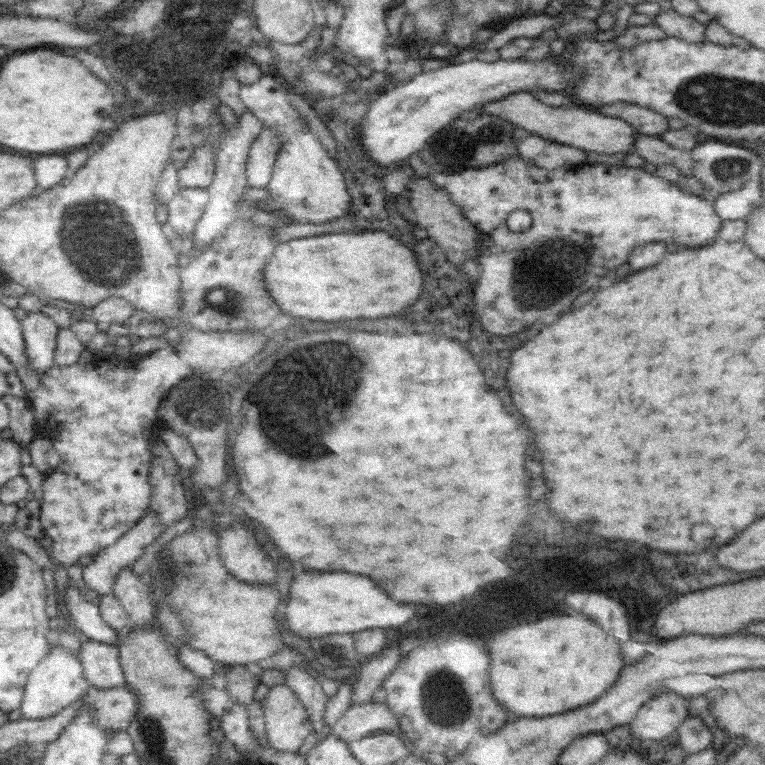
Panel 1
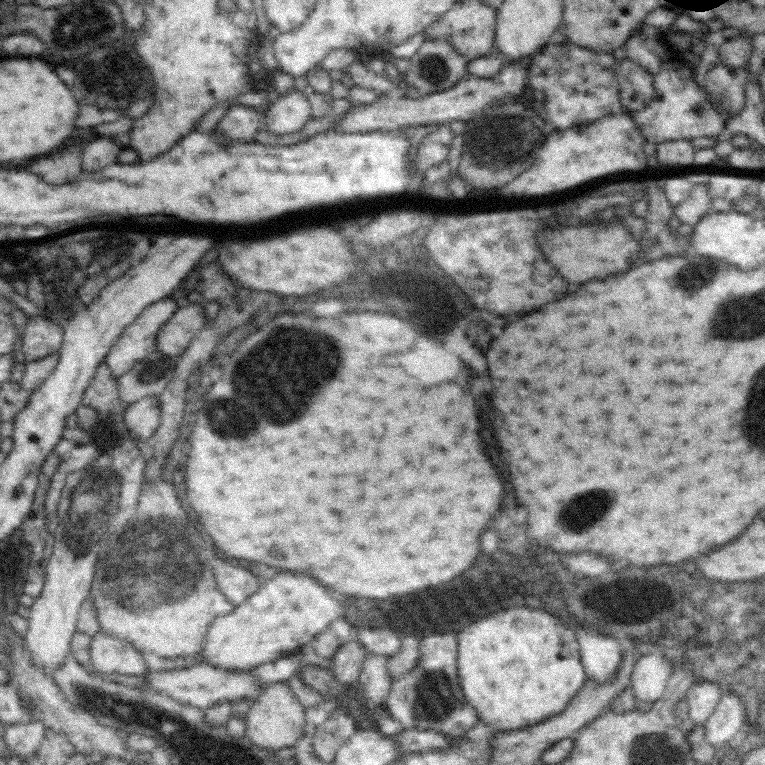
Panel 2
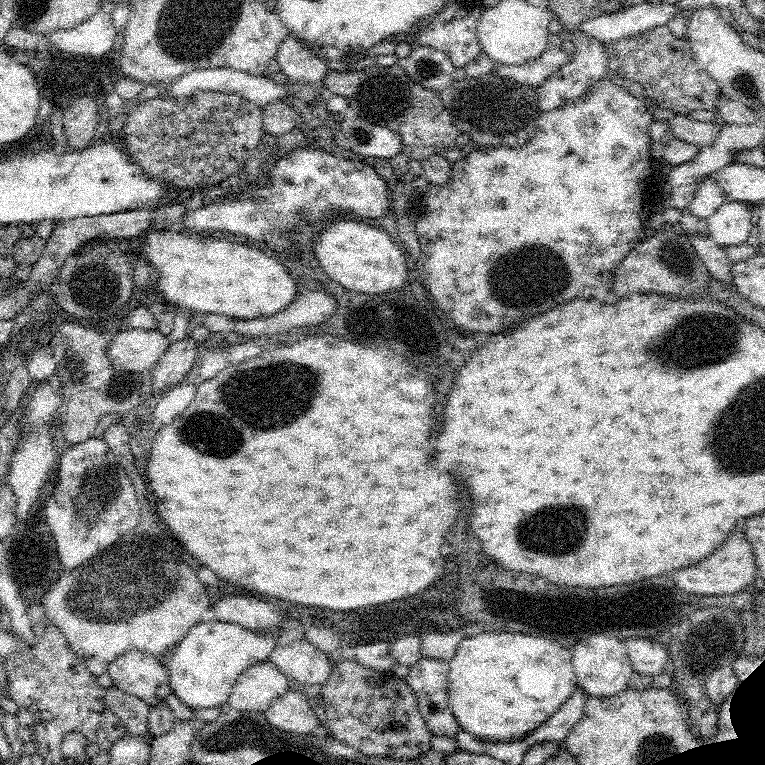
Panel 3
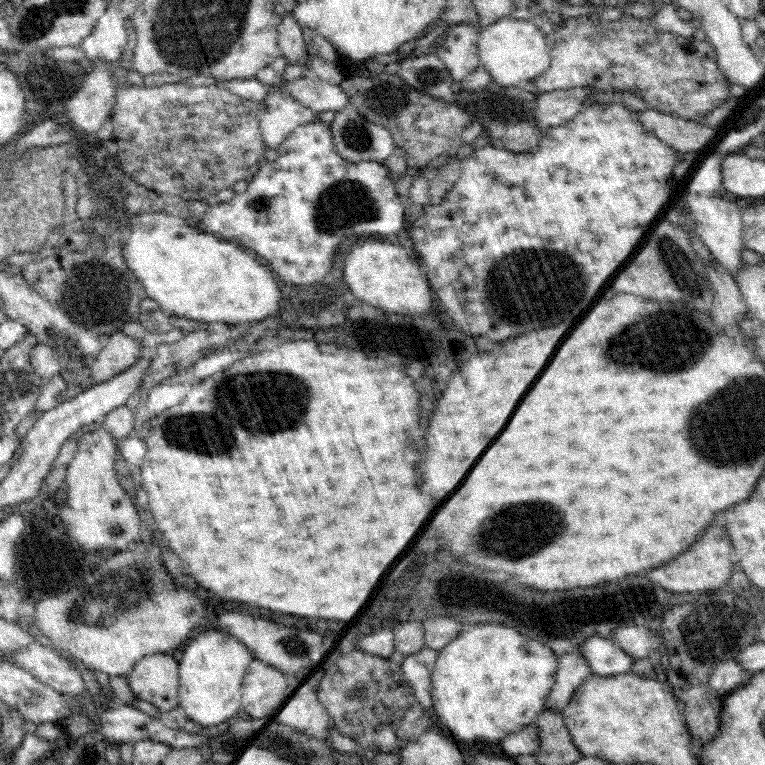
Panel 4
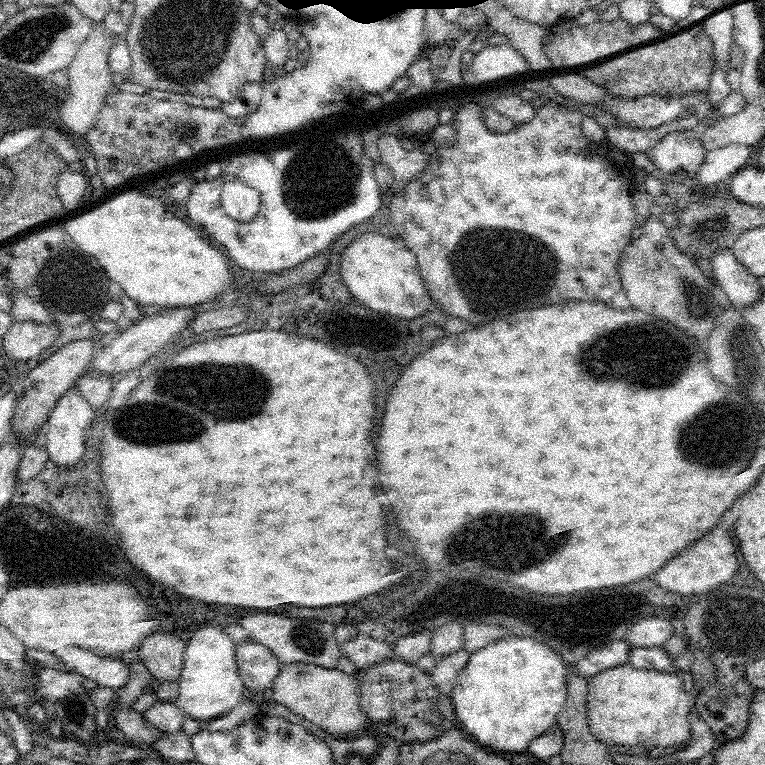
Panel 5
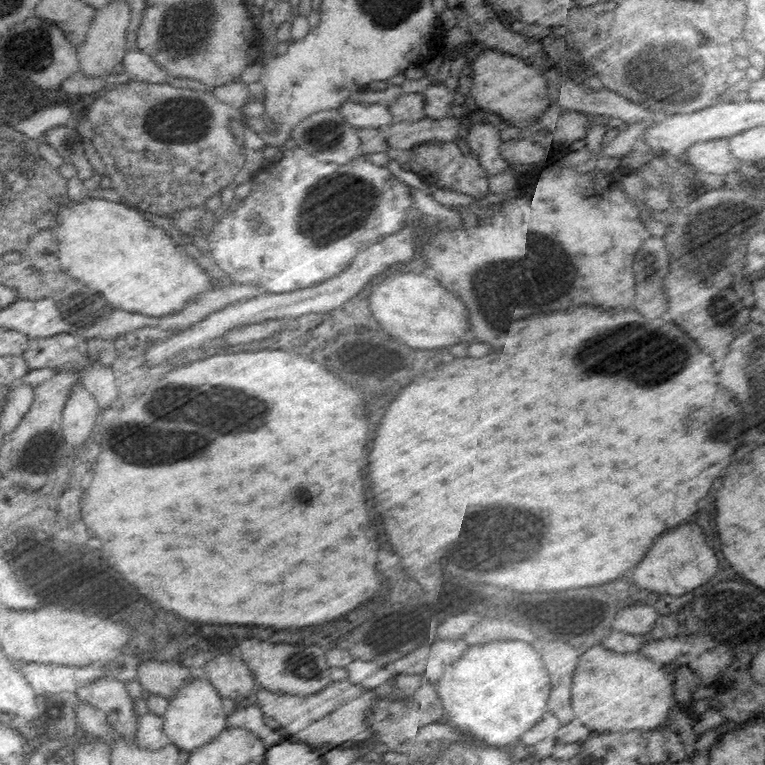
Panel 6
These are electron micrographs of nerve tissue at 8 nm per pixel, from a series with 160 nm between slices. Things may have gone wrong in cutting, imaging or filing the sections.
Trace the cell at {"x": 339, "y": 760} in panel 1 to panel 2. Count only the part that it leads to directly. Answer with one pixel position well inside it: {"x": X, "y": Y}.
{"x": 366, "y": 754}

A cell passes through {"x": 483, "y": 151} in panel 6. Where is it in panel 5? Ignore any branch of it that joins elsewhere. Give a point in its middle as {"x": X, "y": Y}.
{"x": 500, "y": 222}

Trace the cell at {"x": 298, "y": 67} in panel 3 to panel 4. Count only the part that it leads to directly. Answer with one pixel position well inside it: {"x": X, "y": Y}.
{"x": 291, "y": 42}

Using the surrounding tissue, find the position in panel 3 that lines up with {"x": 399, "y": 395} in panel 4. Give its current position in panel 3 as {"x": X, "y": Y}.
{"x": 392, "y": 389}

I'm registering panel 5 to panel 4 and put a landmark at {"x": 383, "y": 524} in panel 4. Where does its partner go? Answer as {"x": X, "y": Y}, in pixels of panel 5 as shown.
{"x": 358, "y": 515}

